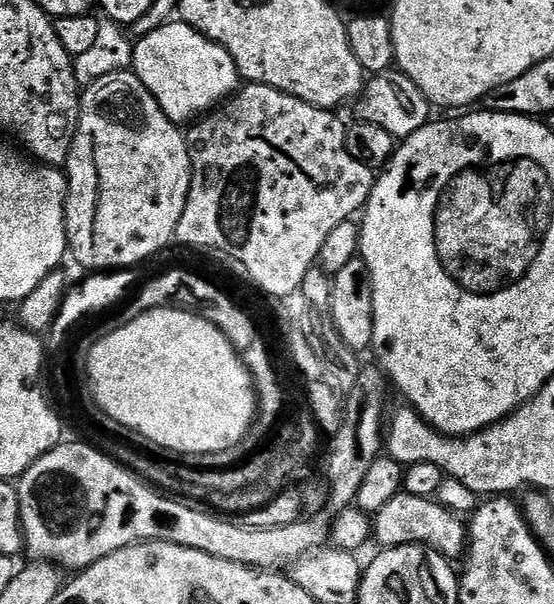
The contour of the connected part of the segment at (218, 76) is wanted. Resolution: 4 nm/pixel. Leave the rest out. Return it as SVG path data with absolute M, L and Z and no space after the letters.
M170 20L140 37L134 43L131 68L176 124L192 121L222 103L241 80L231 53L182 20Z

